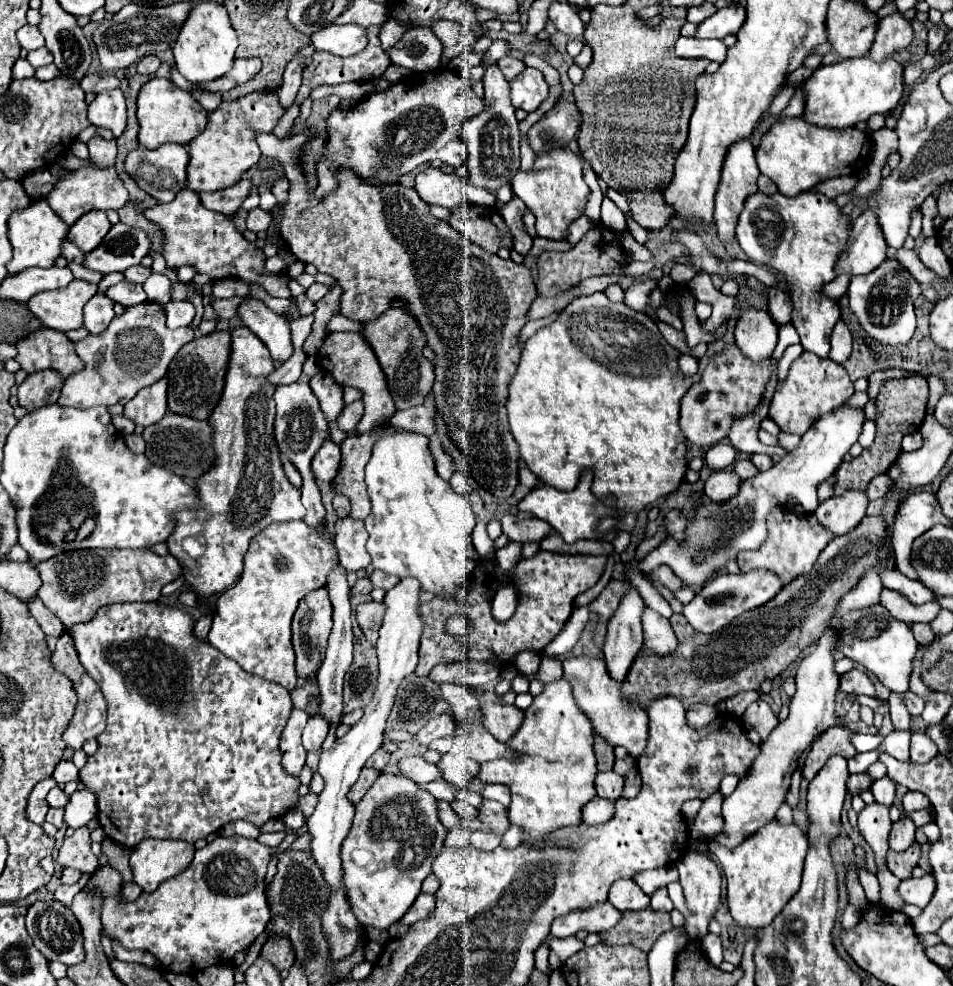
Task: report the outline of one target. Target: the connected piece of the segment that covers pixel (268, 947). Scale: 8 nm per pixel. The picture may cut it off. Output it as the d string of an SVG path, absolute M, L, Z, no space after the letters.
M267 940L259 952L259 958L277 966L277 970L289 970L293 966L295 956L291 956L291 944L287 940Z

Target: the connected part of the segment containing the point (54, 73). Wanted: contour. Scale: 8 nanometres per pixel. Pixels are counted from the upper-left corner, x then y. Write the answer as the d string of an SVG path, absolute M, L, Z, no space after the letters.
M51 63L50 65L37 68L34 77L41 81L47 81L59 76L60 73L57 66L54 63Z

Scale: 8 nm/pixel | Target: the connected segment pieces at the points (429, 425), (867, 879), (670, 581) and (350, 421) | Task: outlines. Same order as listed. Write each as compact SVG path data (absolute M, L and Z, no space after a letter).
M429 394L423 404L413 406L409 410L395 412L395 416L391 418L391 422L397 428L409 430L409 432L417 432L417 434L423 434L423 436L433 436L437 432L435 416L437 416L435 398L433 398L433 394Z
M864 866L858 873L860 884L870 903L875 903L880 898L880 886L875 874L868 871Z
M657 566L655 570L651 570L649 578L651 578L653 582L661 582L661 584L663 584L665 588L669 588L671 592L677 592L677 590L681 588L677 576L675 576L675 574L671 572L671 568L667 568L667 566Z
M361 400L345 406L343 412L341 412L341 416L337 418L337 428L339 428L341 432L345 432L345 434L351 432L351 430L355 430L355 424L357 424L357 420L359 420L361 414L363 414L363 404L361 404Z

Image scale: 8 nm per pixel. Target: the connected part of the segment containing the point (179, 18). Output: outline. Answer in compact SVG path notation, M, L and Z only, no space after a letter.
M179 2L171 6L139 6L139 4L127 4L117 14L107 16L99 28L93 32L93 42L99 50L99 62L107 72L115 72L121 68L131 66L145 54L163 52L175 42L175 36L179 34L179 24L187 18L187 12L191 10L189 2Z

